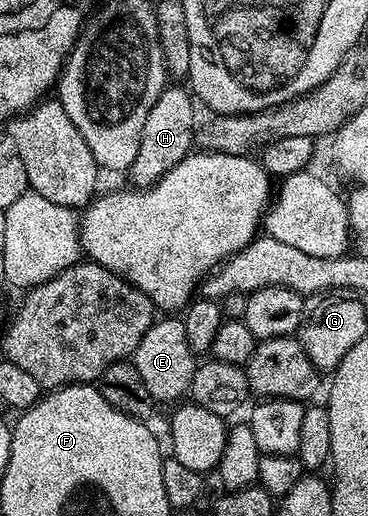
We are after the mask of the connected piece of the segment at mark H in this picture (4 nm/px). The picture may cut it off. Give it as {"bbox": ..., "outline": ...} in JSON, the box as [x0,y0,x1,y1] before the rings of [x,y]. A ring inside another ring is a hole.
{"bbox":[130,85,198,188],"outline":[[[169,85],[154,100],[154,108],[150,108],[150,116],[146,116],[146,124],[142,124],[142,140],[138,144],[138,156],[134,156],[134,164],[130,171],[131,185],[136,188],[148,188],[158,181],[170,168],[179,164],[187,154],[193,153],[193,133],[198,126],[196,114],[192,111],[194,98],[183,90],[183,85]]]}

